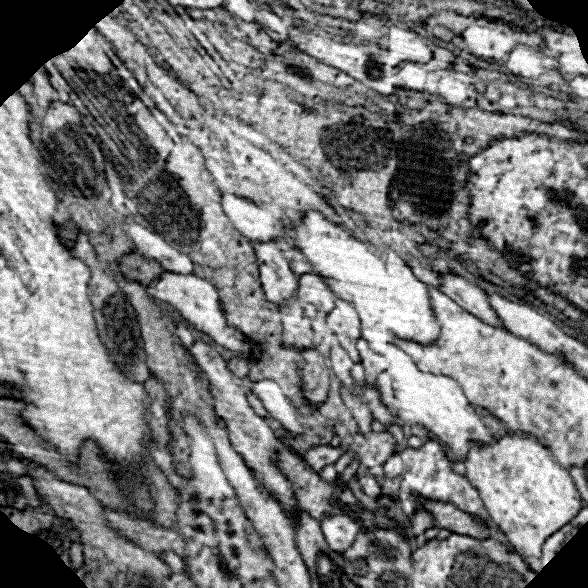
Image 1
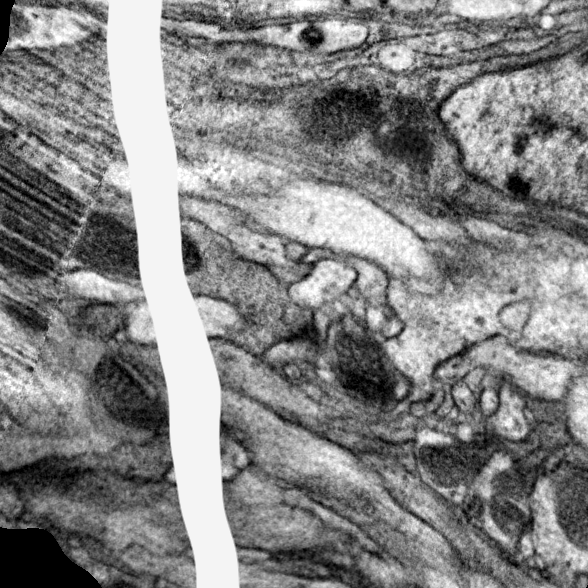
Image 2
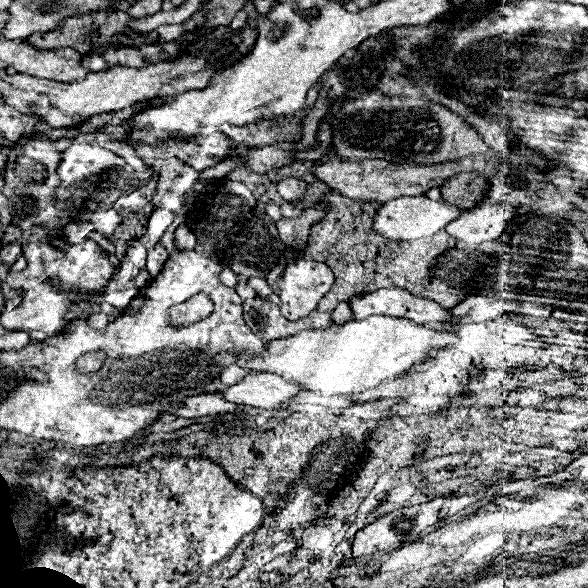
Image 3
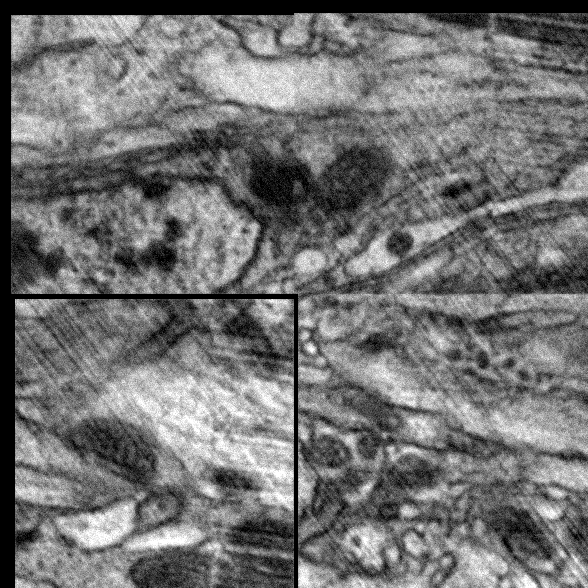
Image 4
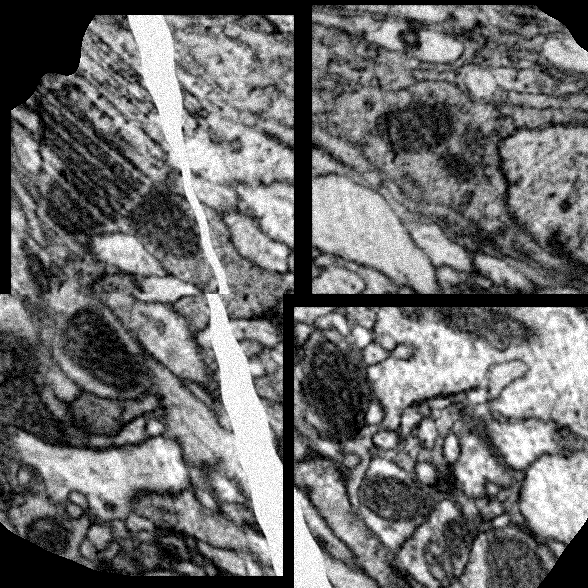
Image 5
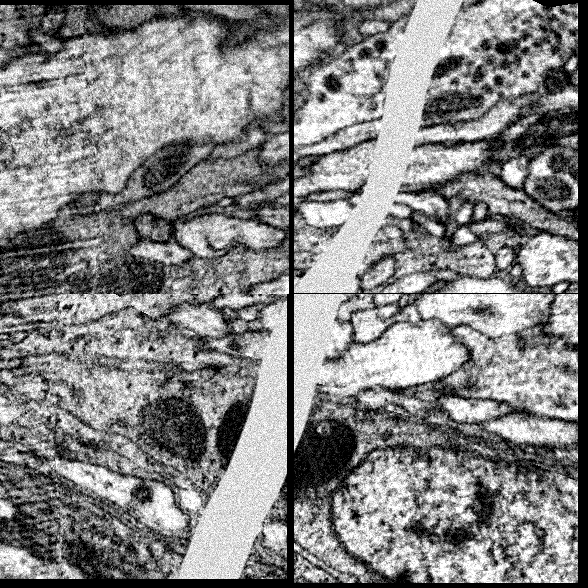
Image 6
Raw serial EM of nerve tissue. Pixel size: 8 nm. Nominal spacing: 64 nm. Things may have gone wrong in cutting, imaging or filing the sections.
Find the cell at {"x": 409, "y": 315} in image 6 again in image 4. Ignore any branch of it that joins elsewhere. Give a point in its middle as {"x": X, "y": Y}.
{"x": 64, "y": 99}

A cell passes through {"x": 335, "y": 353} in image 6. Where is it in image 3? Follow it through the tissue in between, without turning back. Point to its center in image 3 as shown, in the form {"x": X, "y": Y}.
{"x": 304, "y": 282}

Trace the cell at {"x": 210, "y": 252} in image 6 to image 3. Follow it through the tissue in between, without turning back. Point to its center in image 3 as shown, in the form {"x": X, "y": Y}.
{"x": 409, "y": 218}

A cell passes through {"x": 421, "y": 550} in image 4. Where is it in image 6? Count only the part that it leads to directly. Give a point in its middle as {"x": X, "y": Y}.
{"x": 505, "y": 257}

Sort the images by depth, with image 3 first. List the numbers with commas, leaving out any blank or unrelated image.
3, 5, 2, 4, 1, 6

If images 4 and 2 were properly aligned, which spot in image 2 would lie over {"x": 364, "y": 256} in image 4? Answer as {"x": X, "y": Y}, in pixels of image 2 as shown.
{"x": 344, "y": 41}

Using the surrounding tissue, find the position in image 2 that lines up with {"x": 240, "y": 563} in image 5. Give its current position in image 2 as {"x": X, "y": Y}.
{"x": 382, "y": 563}

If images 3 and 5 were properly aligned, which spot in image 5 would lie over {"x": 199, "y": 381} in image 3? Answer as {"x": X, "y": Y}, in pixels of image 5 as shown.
{"x": 469, "y": 282}

